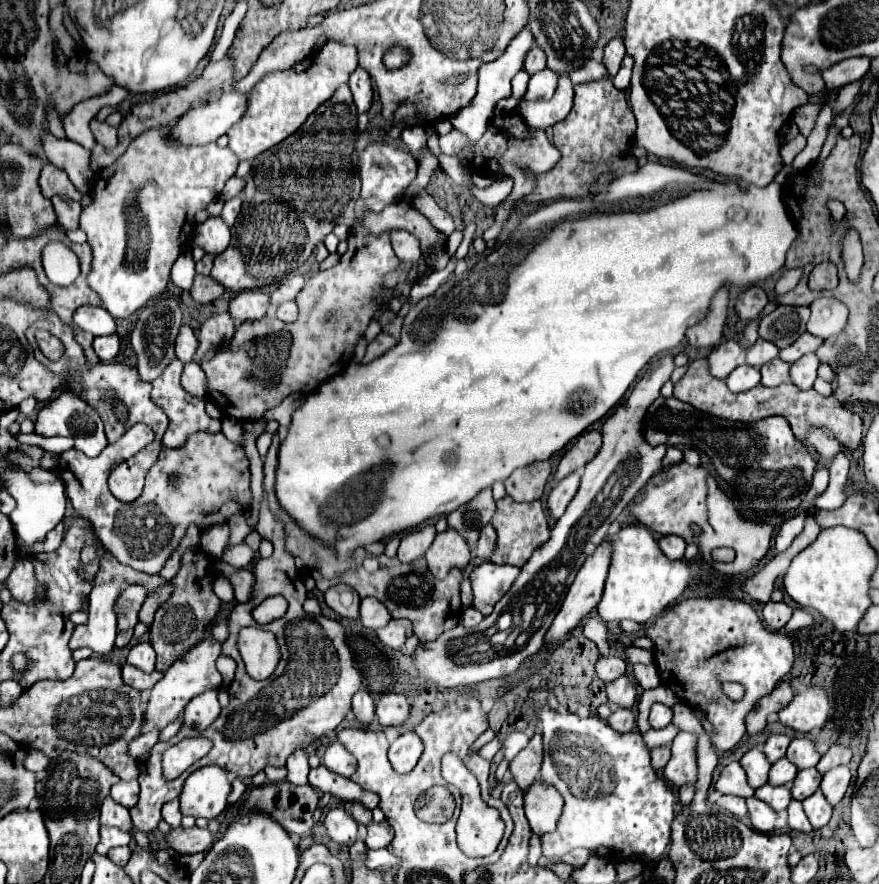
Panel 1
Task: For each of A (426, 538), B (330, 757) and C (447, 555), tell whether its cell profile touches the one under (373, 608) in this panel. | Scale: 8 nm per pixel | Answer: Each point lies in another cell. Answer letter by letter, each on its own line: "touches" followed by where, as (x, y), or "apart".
A: apart
B: apart
C: apart

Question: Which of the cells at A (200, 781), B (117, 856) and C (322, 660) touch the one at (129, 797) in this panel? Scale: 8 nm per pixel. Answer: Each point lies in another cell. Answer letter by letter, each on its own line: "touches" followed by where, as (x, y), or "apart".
A: apart
B: apart
C: touches (138, 794)

